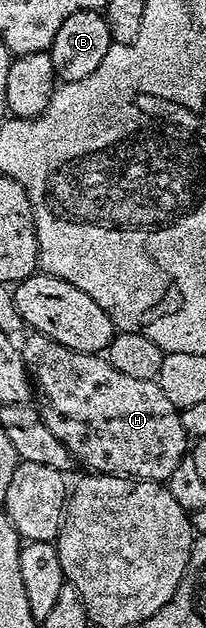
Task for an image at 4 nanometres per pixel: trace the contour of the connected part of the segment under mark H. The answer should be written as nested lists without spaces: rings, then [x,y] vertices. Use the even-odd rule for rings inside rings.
[[[35,331],[29,332],[27,335],[29,337],[25,339],[24,345],[22,344],[22,356],[34,386],[34,404],[40,410],[40,419],[46,423],[46,427],[50,427],[50,432],[53,433],[55,438],[60,439],[64,446],[68,448],[73,459],[79,464],[81,461],[88,468],[85,470],[88,471],[110,473],[114,477],[134,477],[137,481],[167,482],[168,476],[174,471],[174,467],[189,452],[190,438],[182,427],[181,410],[176,409],[174,403],[170,403],[170,399],[166,399],[166,395],[162,395],[162,387],[156,384],[155,381],[134,379],[131,375],[122,375],[122,371],[110,367],[107,356],[94,353],[79,353],[70,347],[62,347],[62,343],[58,343],[54,339]]]

